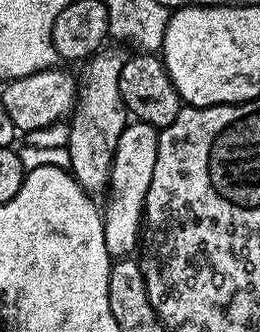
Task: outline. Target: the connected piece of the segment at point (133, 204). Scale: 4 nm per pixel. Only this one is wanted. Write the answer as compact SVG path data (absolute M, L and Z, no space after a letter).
M130 122L125 125L123 134L117 143L109 175L109 205L104 205L103 208L105 241L110 257L129 258L138 251L139 241L143 236L145 199L147 190L151 186L151 174L155 174L157 133L158 129L149 124Z

